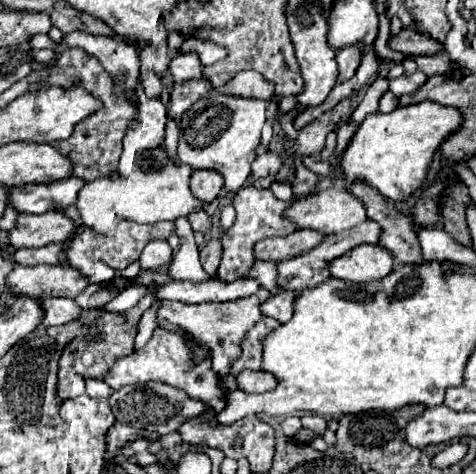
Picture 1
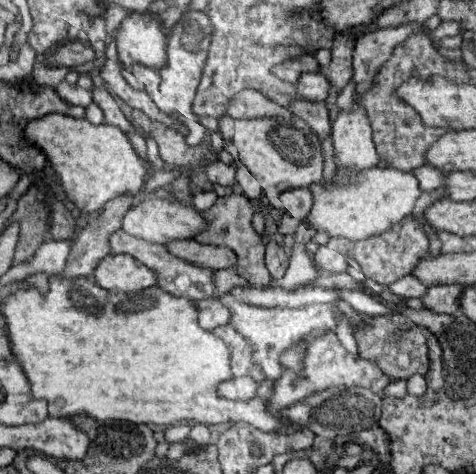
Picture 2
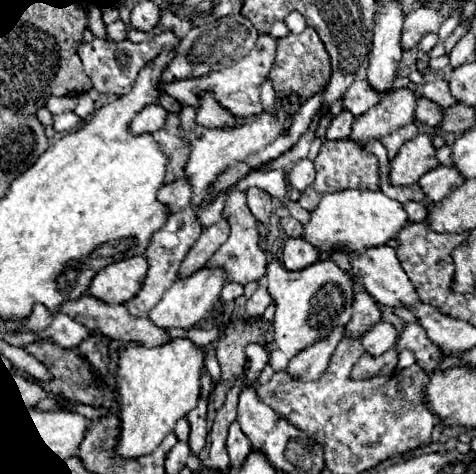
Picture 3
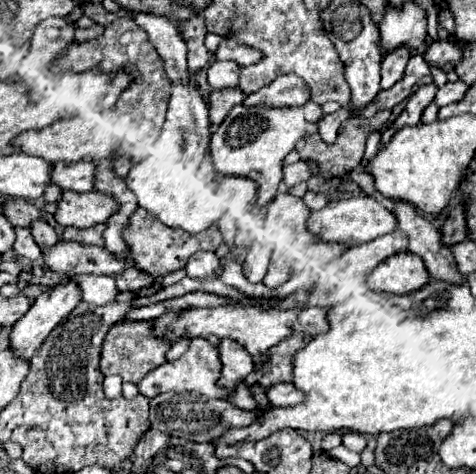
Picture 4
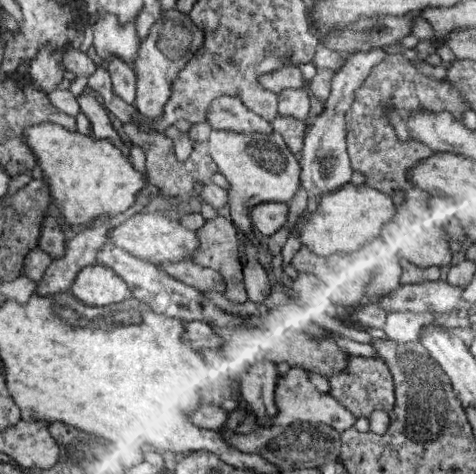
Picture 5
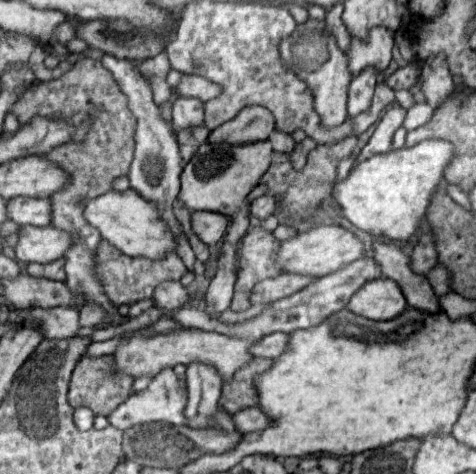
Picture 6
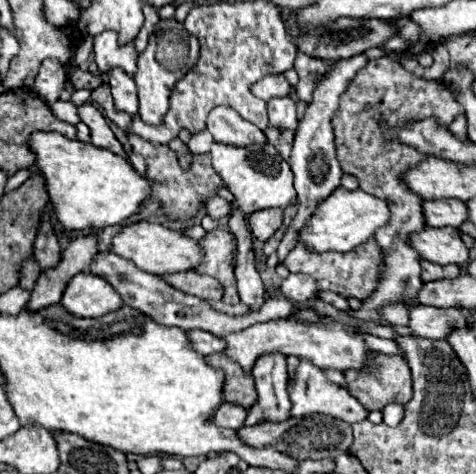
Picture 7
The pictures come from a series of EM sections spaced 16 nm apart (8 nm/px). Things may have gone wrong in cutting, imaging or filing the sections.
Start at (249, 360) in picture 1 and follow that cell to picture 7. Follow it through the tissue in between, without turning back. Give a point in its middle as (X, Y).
(239, 387)

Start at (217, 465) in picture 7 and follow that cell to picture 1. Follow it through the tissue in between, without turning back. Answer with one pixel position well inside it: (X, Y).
(250, 439)

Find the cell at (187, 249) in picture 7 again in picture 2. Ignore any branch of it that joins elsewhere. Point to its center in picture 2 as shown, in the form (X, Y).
(158, 221)

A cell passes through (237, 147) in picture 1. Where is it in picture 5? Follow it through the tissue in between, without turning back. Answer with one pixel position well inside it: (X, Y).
(259, 167)

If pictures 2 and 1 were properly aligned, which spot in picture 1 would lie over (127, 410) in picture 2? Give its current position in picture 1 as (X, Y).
(365, 399)

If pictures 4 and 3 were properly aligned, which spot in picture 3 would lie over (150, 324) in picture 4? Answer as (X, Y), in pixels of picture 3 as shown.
(304, 96)

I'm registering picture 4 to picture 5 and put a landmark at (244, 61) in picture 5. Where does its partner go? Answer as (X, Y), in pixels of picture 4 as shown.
(275, 37)

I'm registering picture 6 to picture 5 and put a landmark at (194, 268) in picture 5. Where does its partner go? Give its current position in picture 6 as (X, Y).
(282, 279)

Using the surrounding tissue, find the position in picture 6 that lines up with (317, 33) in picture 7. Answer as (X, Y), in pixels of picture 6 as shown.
(145, 34)

